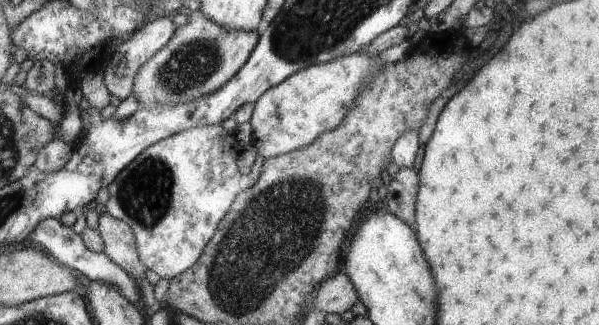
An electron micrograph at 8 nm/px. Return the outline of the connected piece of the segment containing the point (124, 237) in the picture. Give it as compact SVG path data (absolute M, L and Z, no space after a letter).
M102 209L100 211L96 230L101 233L104 240L104 253L139 281L145 277L148 267L140 258L132 227L121 219L113 218L109 213L103 212Z

